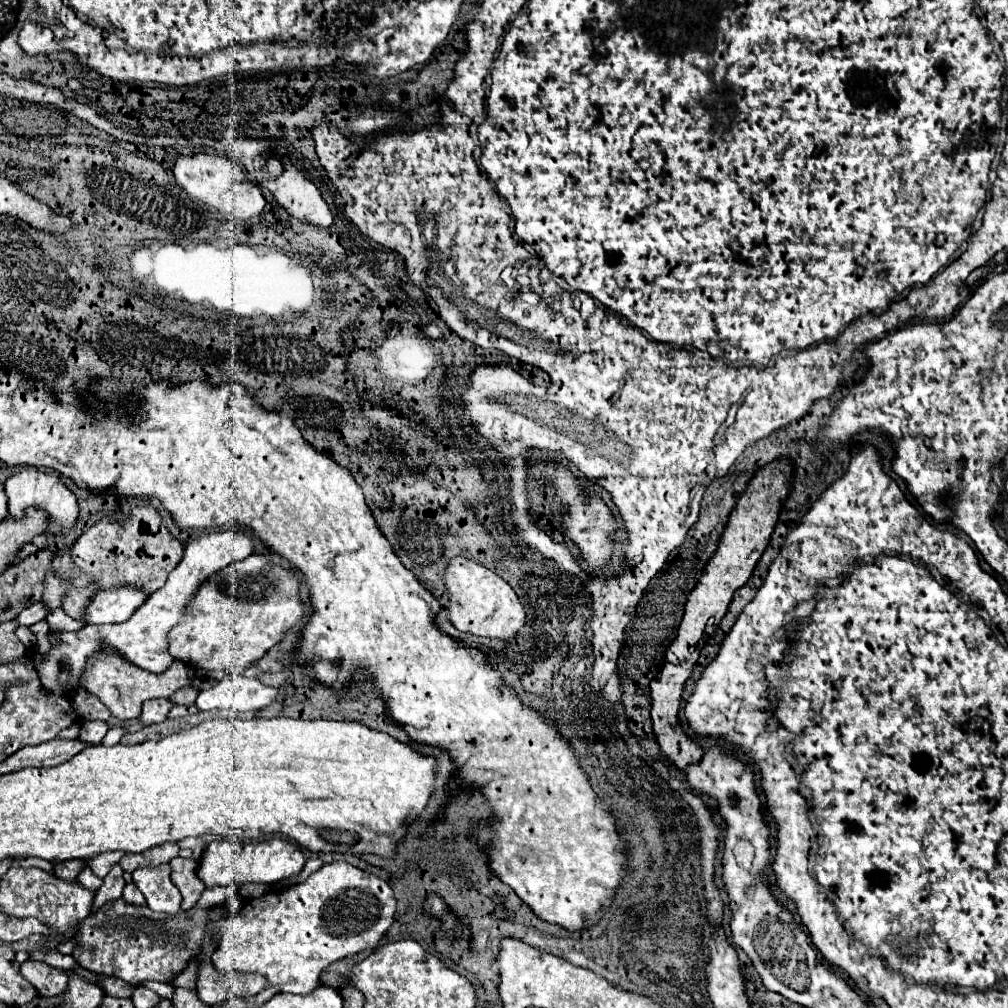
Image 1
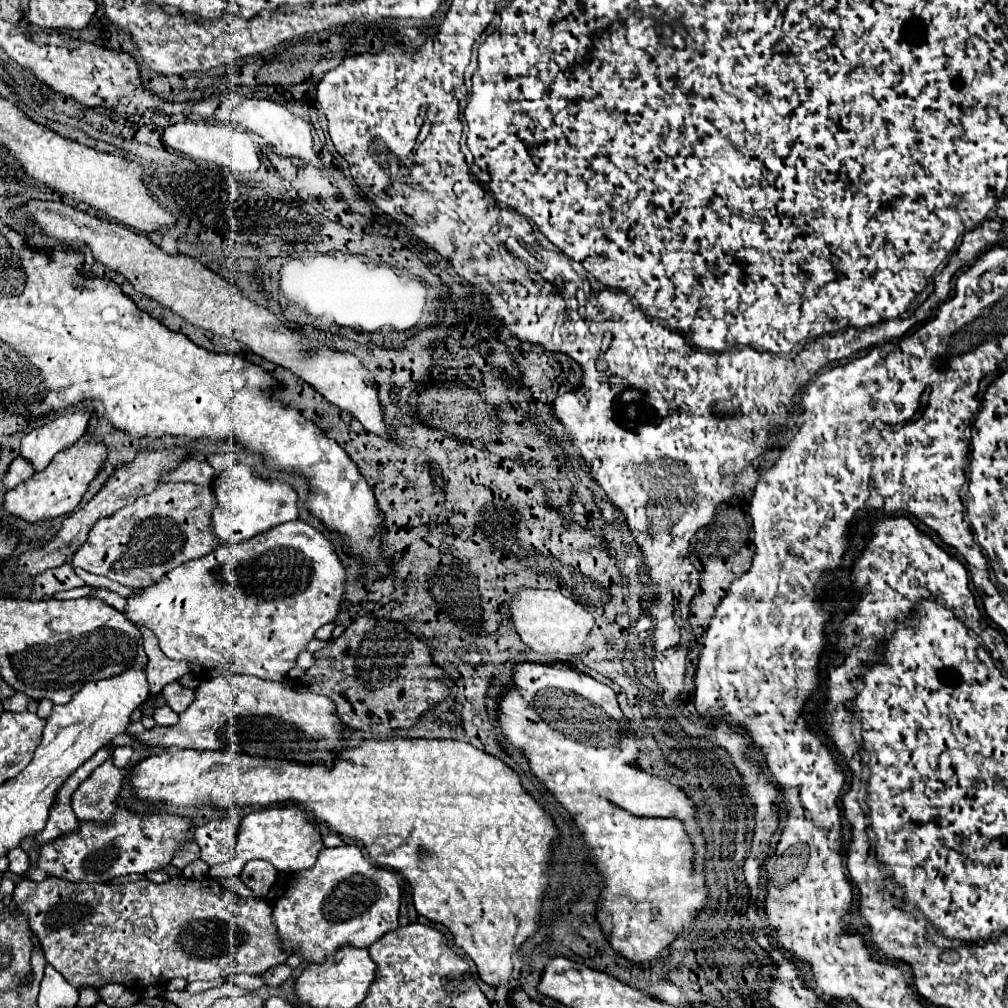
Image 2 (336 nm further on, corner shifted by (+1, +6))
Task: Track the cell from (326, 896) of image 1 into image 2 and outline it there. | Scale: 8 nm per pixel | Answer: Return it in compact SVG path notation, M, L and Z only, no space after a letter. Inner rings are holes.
M338 846L322 850L312 868L292 874L288 882L290 884L284 888L284 894L272 904L272 920L276 924L276 934L282 942L282 950L286 954L300 956L302 964L322 964L342 946L368 948L372 942L388 934L388 930L398 928L398 874L368 862L358 846Z

